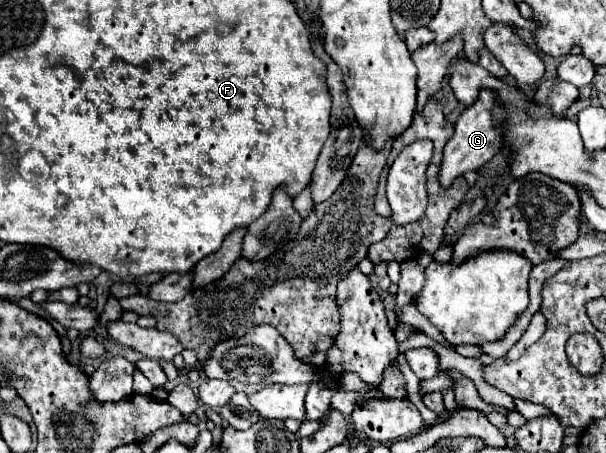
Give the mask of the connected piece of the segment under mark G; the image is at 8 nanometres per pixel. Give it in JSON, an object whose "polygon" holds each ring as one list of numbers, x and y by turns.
{"polygon":[[482,90,478,100,458,116,458,120,454,124,454,128,456,128,454,136,444,146,444,154,442,154,442,162,440,162,440,174,438,174,440,186,444,186,444,188,452,186,452,182,458,176,464,176,466,172,482,168,500,150,502,138,500,138,498,122,492,118,492,108,496,104,498,104,496,94,492,90]]}

